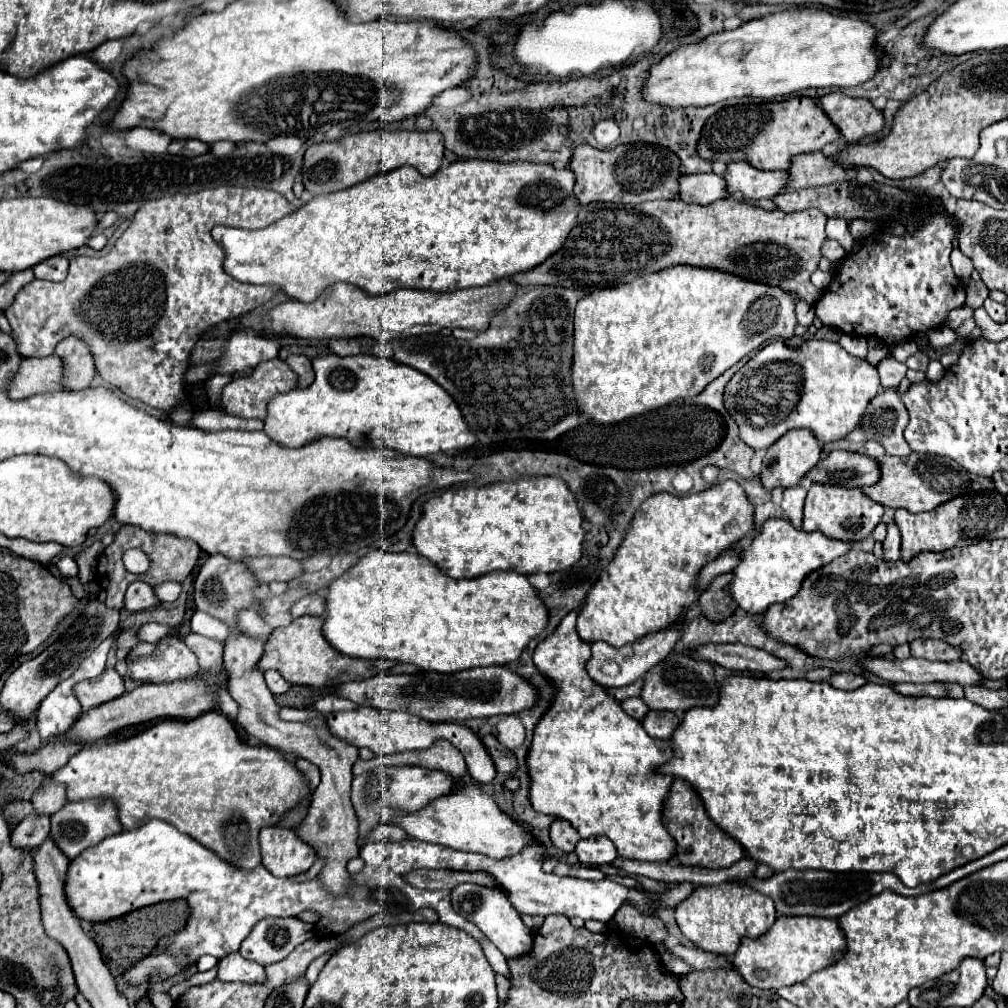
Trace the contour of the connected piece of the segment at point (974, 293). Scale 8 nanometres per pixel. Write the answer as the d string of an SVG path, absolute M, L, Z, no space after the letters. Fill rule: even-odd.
M971 283L967 287L967 299L965 299L965 305L971 307L971 309L977 309L983 305L983 301L989 297L989 289L985 283Z

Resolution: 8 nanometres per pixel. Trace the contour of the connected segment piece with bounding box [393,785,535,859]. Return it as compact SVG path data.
M473 785L457 787L455 793L435 799L429 807L421 811L405 813L405 815L399 813L393 819L393 823L403 827L413 839L447 845L459 851L481 853L491 859L505 859L505 857L517 855L517 851L523 851L525 847L535 843L535 837L527 827L523 827L511 815L503 813L493 801L493 797L485 795L481 789Z

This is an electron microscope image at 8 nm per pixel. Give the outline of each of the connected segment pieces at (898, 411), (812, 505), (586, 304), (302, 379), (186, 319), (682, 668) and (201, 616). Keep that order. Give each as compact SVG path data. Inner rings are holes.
M883 389L869 403L861 425L867 431L867 439L877 439L887 449L887 455L911 455L911 447L903 437L907 427L907 409L895 389Z
M813 483L807 491L805 509L803 509L803 531L821 531L831 539L841 539L855 543L871 535L877 523L883 517L883 505L867 499L861 489L847 489L847 487L831 487Z
M691 265L667 267L631 283L589 293L575 307L571 369L575 403L581 415L611 425L661 409L675 399L695 397L765 341L793 337L795 325L795 303L783 289Z
M289 355L287 363L299 375L299 387L307 387L313 381L313 367L305 355Z
M233 185L203 189L191 195L163 195L159 199L147 201L135 213L131 225L115 241L115 247L107 255L73 257L69 261L69 273L65 281L53 283L33 279L17 293L13 305L5 311L5 317L13 329L19 355L47 357L55 351L59 341L63 341L67 335L75 335L91 347L97 373L127 397L165 413L177 407L181 399L189 399L187 405L193 405L193 391L183 377L197 339L217 323L239 317L241 313L271 301L271 297L279 293L279 287L251 287L231 279L231 275L223 271L223 249L211 237L211 229L215 225L257 229L267 227L291 213L291 203L275 191Z
M671 653L667 659L659 661L655 667L651 667L651 671L647 673L641 699L649 705L649 709L655 709L655 711L685 713L691 707L713 707L713 705L717 705L717 699L719 699L713 665L701 663L699 659Z
M195 611L193 619L191 619L191 631L197 633L197 635L203 635L203 637L213 637L213 639L219 639L225 643L225 639L229 637L229 627L211 617L209 613L203 613L203 611Z

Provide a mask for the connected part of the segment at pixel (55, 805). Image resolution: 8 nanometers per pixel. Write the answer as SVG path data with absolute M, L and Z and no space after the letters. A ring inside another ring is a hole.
M43 781L43 785L31 797L31 805L39 815L53 815L65 803L67 803L67 795L63 787L59 787L57 783L47 783L47 781Z

